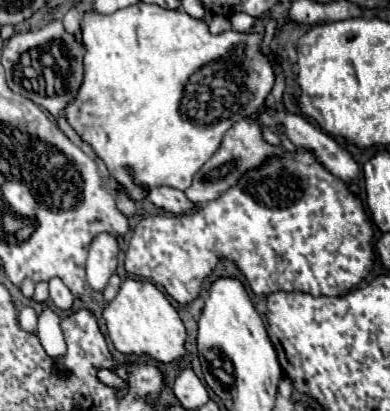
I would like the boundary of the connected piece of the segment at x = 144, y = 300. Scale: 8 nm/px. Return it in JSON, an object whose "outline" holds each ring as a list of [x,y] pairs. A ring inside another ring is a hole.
{"outline":[[[127,278],[121,284],[117,296],[105,304],[103,320],[107,324],[113,346],[123,354],[147,354],[157,362],[173,362],[185,354],[185,326],[167,296],[153,282]]]}

